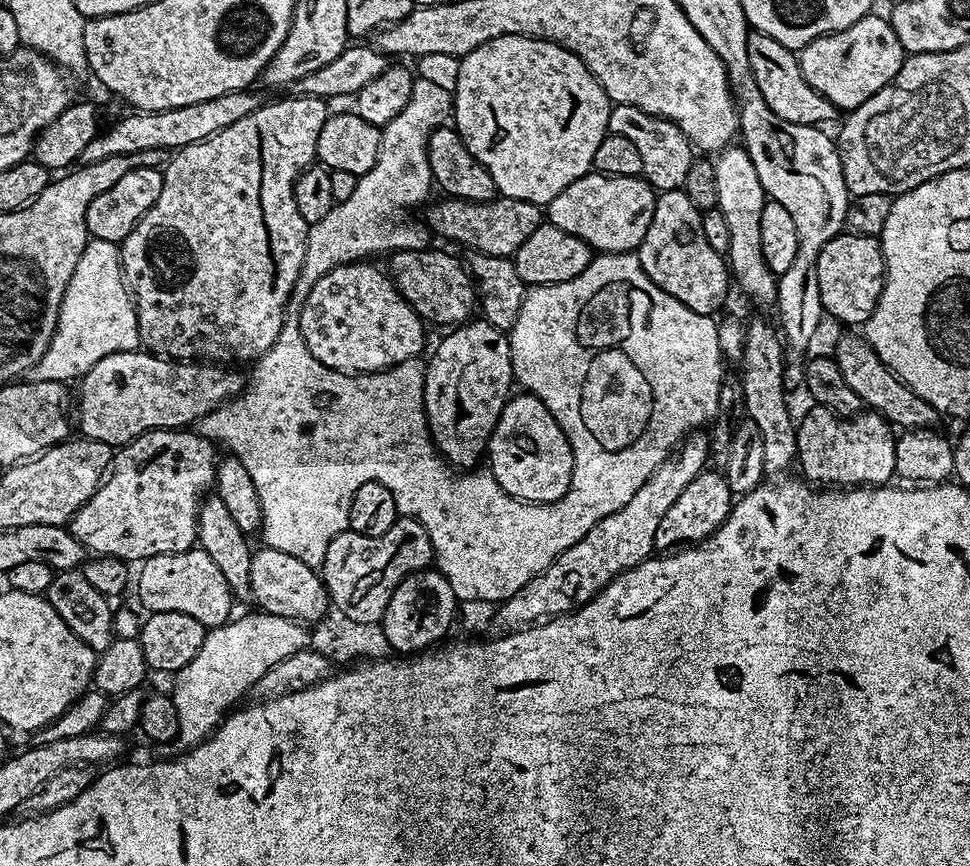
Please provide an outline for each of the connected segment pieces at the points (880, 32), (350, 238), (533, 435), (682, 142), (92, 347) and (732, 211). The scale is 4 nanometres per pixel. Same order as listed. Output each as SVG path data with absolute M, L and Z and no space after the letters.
M877 14L864 16L854 26L846 30L832 32L829 36L820 36L811 40L804 48L799 49L800 69L818 90L837 110L851 110L862 106L882 86L886 86L898 74L904 65L906 53L898 34L894 34L891 23Z
M414 79L414 90L410 94L410 102L404 107L402 114L398 114L398 118L394 118L389 124L383 125L378 158L372 169L357 179L354 194L350 194L350 198L333 204L326 218L310 225L306 238L306 254L302 258L302 270L298 270L298 282L294 282L293 297L302 298L310 294L314 282L318 282L318 278L322 278L332 268L372 258L375 252L385 252L385 254L402 250L423 252L429 247L430 232L423 223L420 223L421 225L407 224L404 220L396 220L396 215L403 208L412 208L415 204L422 203L427 198L428 191L433 191L434 181L428 161L428 136L435 128L441 127L447 121L444 119L447 116L449 119L453 112L454 96L449 89L447 92L436 80Z
M527 390L519 394L521 396L509 395L504 403L502 414L488 439L486 464L488 460L489 466L492 467L492 476L496 479L493 480L495 487L510 494L515 500L522 500L526 504L549 504L566 494L574 470L574 454L568 436L546 405Z
M612 104L608 109L608 130L614 134L622 134L622 138L630 138L630 142L634 142L634 147L642 157L643 177L657 193L683 189L686 173L694 159L694 149L686 134L682 134L682 130L678 130L674 122L648 114L638 106Z
M89 239L63 296L52 342L46 354L26 376L32 381L68 384L70 380L74 382L81 379L107 354L133 352L140 345L136 308L123 280L119 245L101 239Z
M729 146L715 157L714 163L718 185L716 207L722 218L726 218L730 234L726 263L731 279L735 287L737 284L758 307L775 305L778 276L770 270L770 266L766 266L766 258L762 258L762 210L766 197L762 182L758 182L758 174L754 171L754 162L750 162L750 154L742 146Z

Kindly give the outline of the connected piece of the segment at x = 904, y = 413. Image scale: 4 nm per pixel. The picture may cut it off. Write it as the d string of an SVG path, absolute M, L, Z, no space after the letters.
M844 336L836 344L834 359L838 362L838 370L842 370L842 378L850 385L850 390L858 394L861 405L883 416L889 424L900 430L909 428L931 428L937 422L938 413L928 402L918 398L903 384L893 372L878 358L878 354L868 345L868 341L856 336Z

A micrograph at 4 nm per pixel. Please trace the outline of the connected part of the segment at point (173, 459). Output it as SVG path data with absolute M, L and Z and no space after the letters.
M154 428L123 445L113 455L112 467L92 497L73 514L70 531L89 553L113 556L125 562L143 562L154 555L191 549L197 543L196 523L200 501L216 479L217 445L196 430Z

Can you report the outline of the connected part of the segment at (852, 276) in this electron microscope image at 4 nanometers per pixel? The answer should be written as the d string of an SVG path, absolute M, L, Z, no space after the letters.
M849 230L830 238L830 242L826 242L826 246L822 246L818 254L816 273L818 294L827 315L829 317L832 315L834 319L841 320L844 324L857 324L857 326L867 324L884 289L884 252L880 249L879 239L874 236L860 236Z

